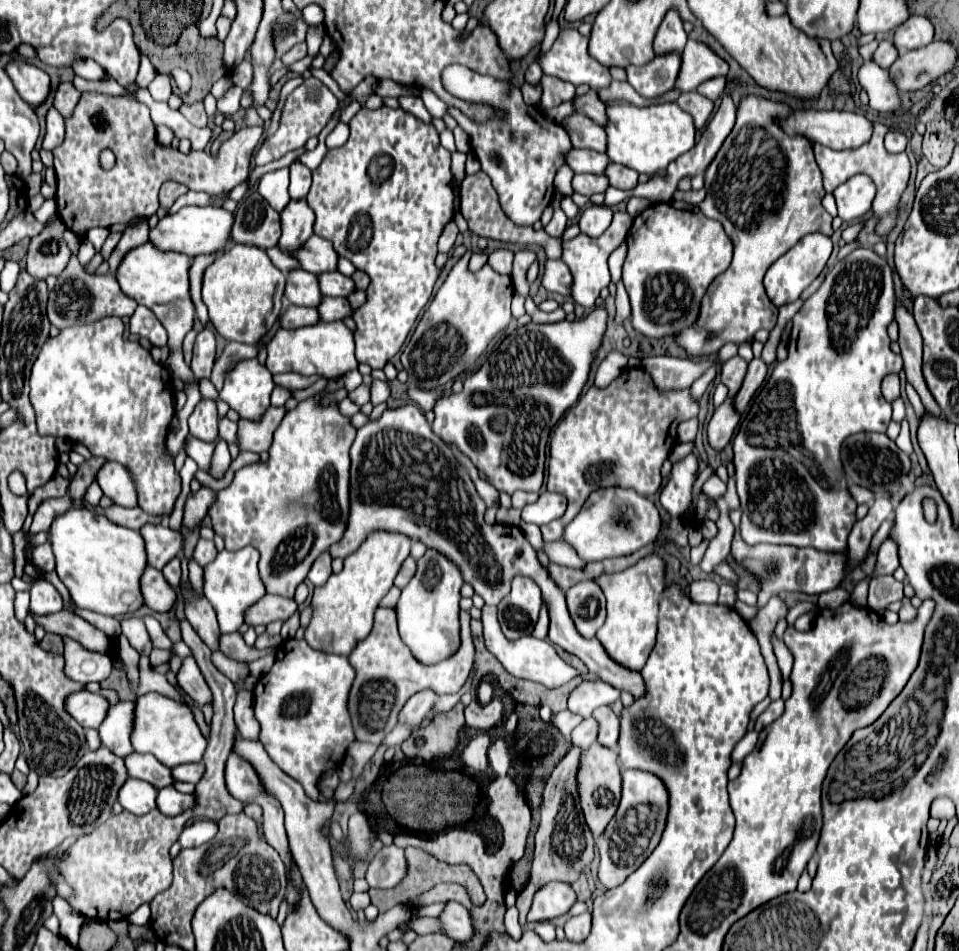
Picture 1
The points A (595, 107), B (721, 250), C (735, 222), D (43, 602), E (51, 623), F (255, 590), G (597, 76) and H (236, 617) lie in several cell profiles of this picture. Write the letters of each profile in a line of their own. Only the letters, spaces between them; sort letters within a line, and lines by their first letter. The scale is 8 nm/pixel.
A
B
C
D
E
F H
G

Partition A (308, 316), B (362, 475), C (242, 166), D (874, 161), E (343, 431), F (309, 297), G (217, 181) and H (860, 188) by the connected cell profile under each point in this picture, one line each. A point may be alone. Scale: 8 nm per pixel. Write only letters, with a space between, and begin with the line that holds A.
A
B
C G
D
E
F
H

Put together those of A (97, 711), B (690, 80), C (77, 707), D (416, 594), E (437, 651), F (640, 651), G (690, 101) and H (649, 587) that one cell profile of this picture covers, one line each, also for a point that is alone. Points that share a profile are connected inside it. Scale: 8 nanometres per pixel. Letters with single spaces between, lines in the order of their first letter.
A C
B
D E
F H
G

